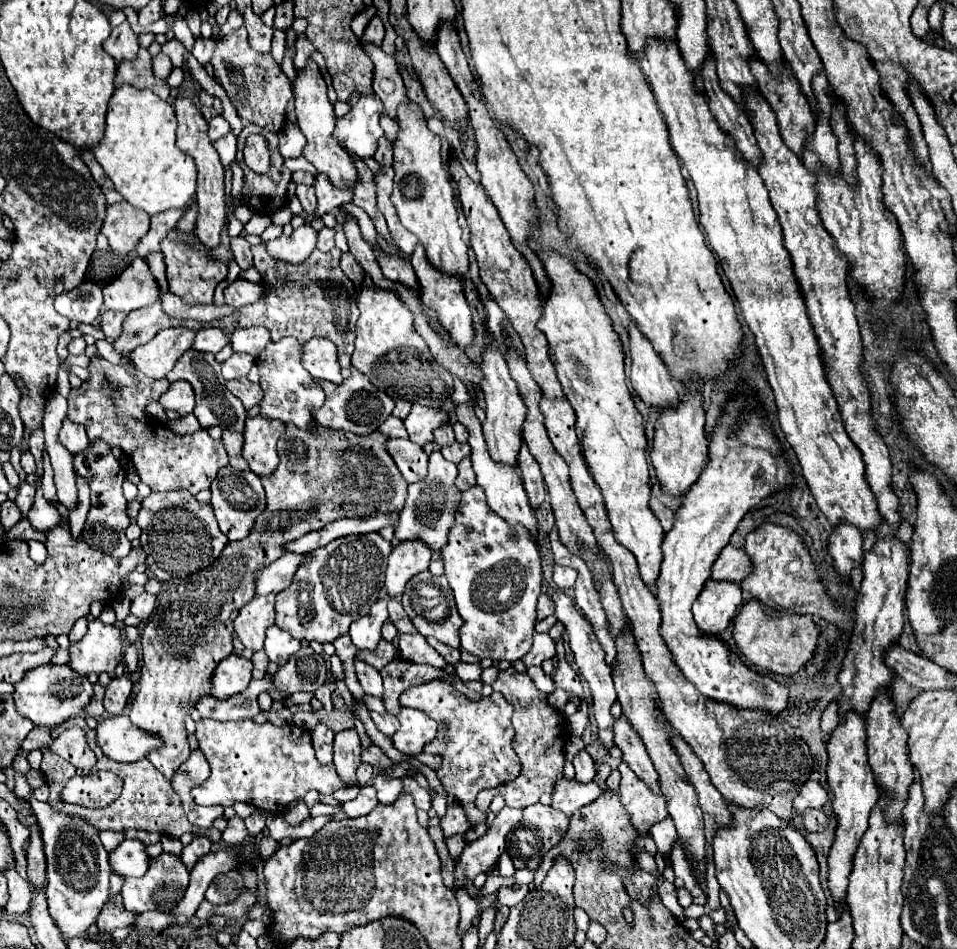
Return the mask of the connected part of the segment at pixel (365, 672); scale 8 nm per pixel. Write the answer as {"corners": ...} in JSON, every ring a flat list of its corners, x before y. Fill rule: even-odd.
{"corners":[[359,660,355,662,355,670,357,670,357,678,359,678,359,684,365,690,365,694,381,698,383,696,383,680,381,680,379,670,375,670,373,666,367,666,365,662,359,662]]}

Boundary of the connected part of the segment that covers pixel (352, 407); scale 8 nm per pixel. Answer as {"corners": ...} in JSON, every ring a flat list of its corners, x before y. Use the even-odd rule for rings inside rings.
{"corners":[[353,370,353,376,347,378,343,384,333,384,327,380,315,380,315,382,319,382,323,390,327,390,325,404,319,410,319,414,315,414,317,422,325,428,347,430,353,434,369,434,377,430,383,424,383,418,387,418,395,408,393,398,385,390,379,390,377,386,373,386,371,380,359,370],[347,404,349,404,349,414,347,414]]}

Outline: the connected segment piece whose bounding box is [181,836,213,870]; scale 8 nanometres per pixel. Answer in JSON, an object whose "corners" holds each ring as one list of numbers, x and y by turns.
{"corners":[[197,836,191,844,187,844,187,846,183,848,181,860,183,860,183,864,187,866,187,870,191,870,199,858,203,858,205,854,211,852,211,844,213,844,211,838,207,838,207,836]]}

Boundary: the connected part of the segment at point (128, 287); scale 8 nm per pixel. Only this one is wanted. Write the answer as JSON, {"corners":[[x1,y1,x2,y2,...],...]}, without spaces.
{"corners":[[135,258,115,280,103,286,105,308,125,314,153,304,157,296,159,286,141,258]]}

